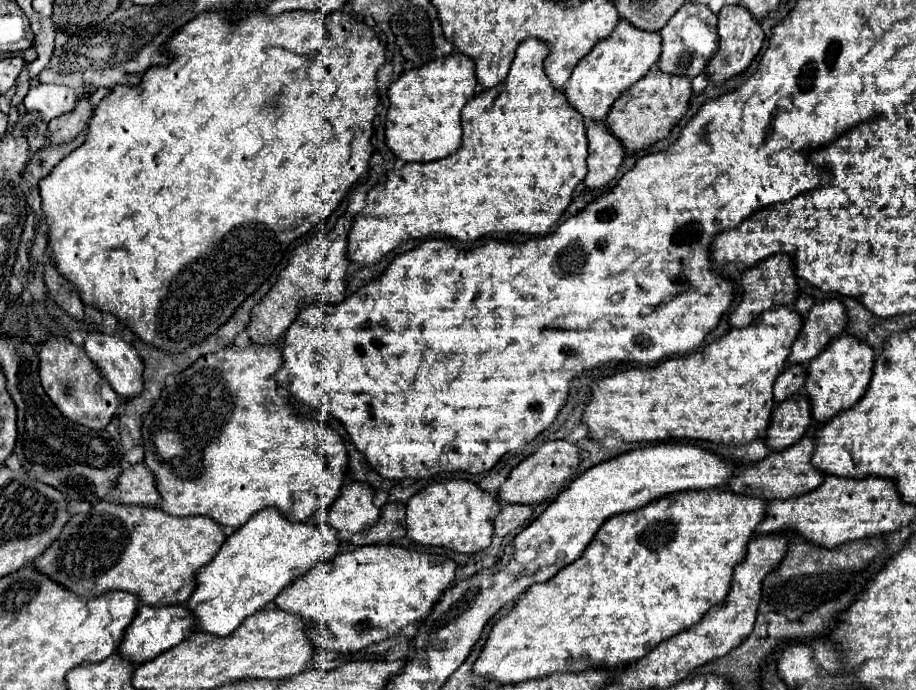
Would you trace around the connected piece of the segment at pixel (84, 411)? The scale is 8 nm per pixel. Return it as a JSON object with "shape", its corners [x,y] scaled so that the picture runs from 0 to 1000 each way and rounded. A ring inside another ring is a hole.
{"shape":[[[55,490],[44,501],[44,551],[48,568],[74,609],[100,623],[114,623],[129,594],[129,574],[109,545],[94,510],[72,490]]]}

